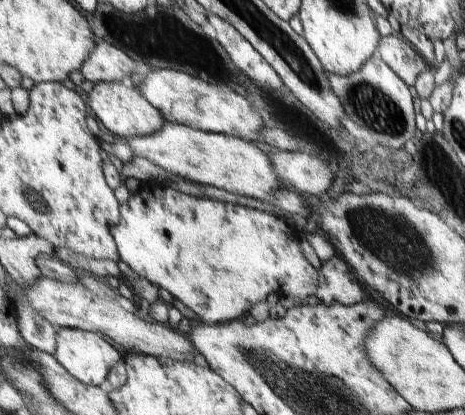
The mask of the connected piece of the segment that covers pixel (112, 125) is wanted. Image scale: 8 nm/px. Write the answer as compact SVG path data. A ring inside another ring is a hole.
M126 82L94 84L92 90L86 94L86 102L90 102L92 116L96 116L98 122L120 140L132 138L132 136L150 136L164 124L164 118L160 116L160 112L154 106L150 106L150 102L138 90L126 88Z

